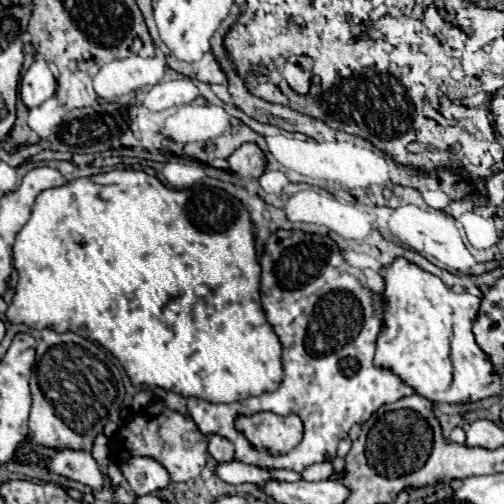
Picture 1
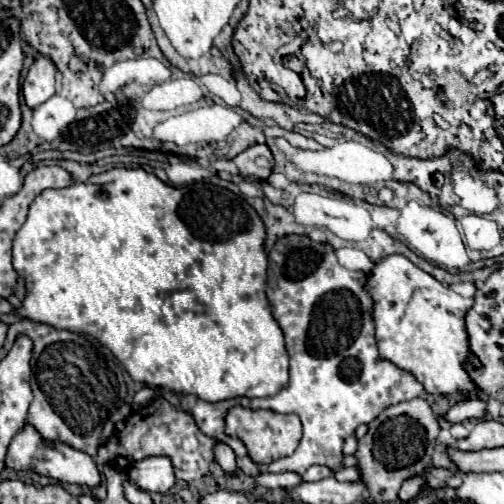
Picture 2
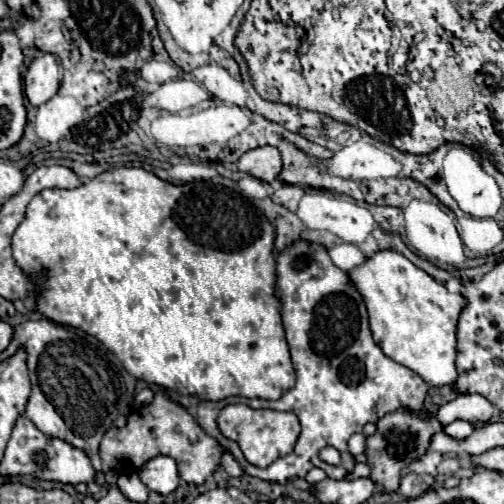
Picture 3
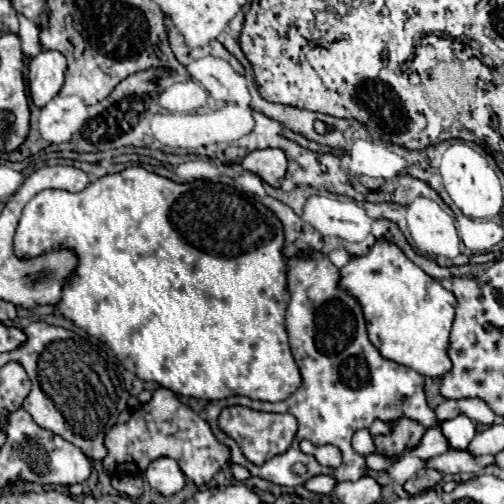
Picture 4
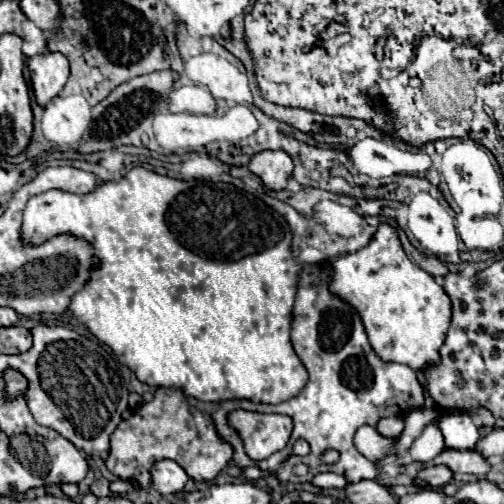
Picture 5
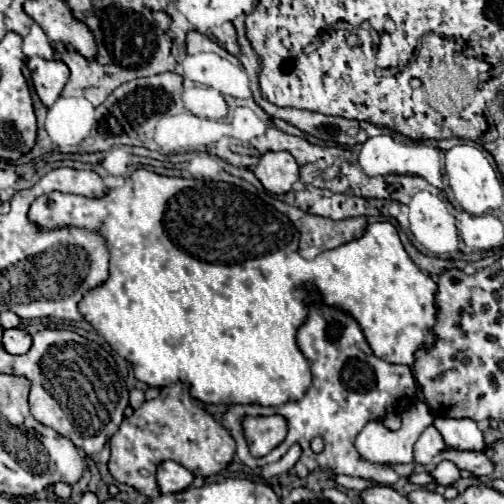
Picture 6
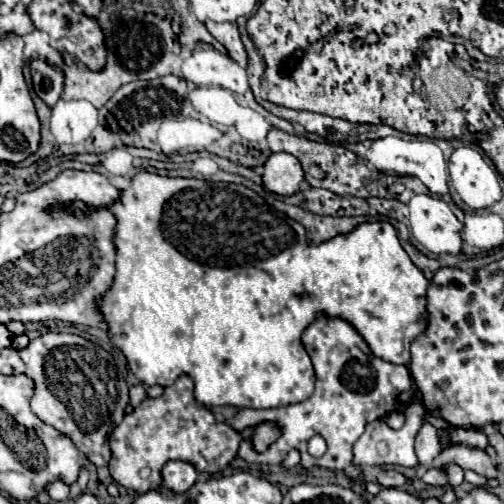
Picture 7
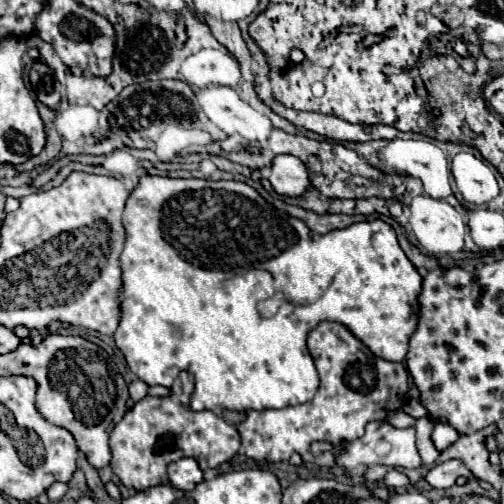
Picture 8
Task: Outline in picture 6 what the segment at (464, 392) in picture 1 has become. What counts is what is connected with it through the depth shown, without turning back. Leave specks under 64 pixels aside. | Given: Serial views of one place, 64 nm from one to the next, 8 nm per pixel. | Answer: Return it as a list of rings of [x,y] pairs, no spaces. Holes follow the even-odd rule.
[[[144,168],[134,170],[130,174],[130,178],[126,178],[124,186],[110,188],[102,198],[86,198],[86,196],[62,194],[62,192],[44,194],[44,196],[40,196],[32,202],[32,206],[28,210],[28,220],[32,220],[32,224],[36,224],[42,230],[76,226],[76,228],[84,228],[84,230],[90,230],[90,232],[98,232],[104,238],[104,244],[110,252],[110,268],[108,268],[110,276],[108,276],[108,280],[104,280],[104,284],[100,284],[94,290],[88,290],[84,294],[84,298],[78,302],[78,310],[84,316],[84,320],[112,346],[112,350],[116,350],[124,360],[128,360],[132,364],[136,378],[140,382],[146,382],[152,388],[162,388],[162,386],[168,386],[172,382],[184,382],[184,384],[190,386],[190,396],[198,398],[200,402],[206,402],[206,404],[280,406],[280,404],[286,404],[286,402],[292,402],[292,400],[300,400],[306,394],[306,390],[310,388],[310,382],[312,382],[308,360],[304,358],[304,354],[296,346],[296,330],[300,328],[300,324],[306,320],[306,314],[308,314],[308,308],[304,306],[302,298],[304,298],[306,288],[310,288],[310,286],[316,286],[322,292],[326,304],[340,306],[342,310],[350,312],[358,320],[358,324],[362,326],[364,336],[366,336],[370,348],[374,350],[374,354],[378,358],[386,360],[386,362],[414,366],[414,358],[416,358],[414,354],[418,350],[428,350],[436,342],[436,336],[434,336],[434,326],[436,326],[436,300],[434,300],[436,282],[428,274],[424,274],[410,260],[410,256],[406,254],[406,250],[404,250],[404,246],[398,238],[398,230],[390,222],[368,224],[366,234],[362,238],[358,238],[354,242],[348,242],[348,244],[342,244],[334,250],[322,252],[314,260],[304,260],[298,254],[300,234],[294,228],[294,224],[284,214],[280,214],[278,210],[264,204],[252,192],[246,192],[246,190],[242,190],[238,186],[232,186],[232,184],[226,184],[226,182],[214,182],[208,188],[208,184],[204,180],[168,178],[168,176],[160,176],[156,172],[148,172]]]

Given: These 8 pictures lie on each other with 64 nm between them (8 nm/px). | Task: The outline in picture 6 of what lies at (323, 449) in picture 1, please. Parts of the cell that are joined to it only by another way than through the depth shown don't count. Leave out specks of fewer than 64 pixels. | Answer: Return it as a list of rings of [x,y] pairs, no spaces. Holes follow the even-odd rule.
[[[316,288],[306,290],[304,302],[310,308],[308,308],[308,316],[304,324],[296,332],[296,342],[312,370],[312,386],[308,388],[306,396],[296,402],[286,402],[282,406],[232,404],[220,416],[220,424],[224,424],[224,428],[228,428],[228,432],[236,440],[236,456],[242,460],[242,464],[250,468],[278,462],[286,454],[286,450],[294,442],[298,442],[304,450],[294,470],[298,478],[306,478],[308,474],[316,470],[316,466],[320,466],[322,470],[332,470],[336,474],[372,480],[376,484],[393,484],[400,476],[391,467],[362,460],[354,448],[354,438],[370,420],[384,418],[388,412],[398,412],[404,404],[410,404],[414,400],[416,396],[414,374],[408,366],[390,364],[376,356],[368,356],[364,348],[358,344],[358,340],[366,340],[362,330],[356,328],[360,324],[342,308],[326,306]],[[270,414],[282,414],[284,418],[288,418],[288,436],[268,456],[252,458],[243,437],[242,418],[244,416],[270,416]],[[316,436],[324,440],[324,450],[320,454],[312,452],[310,448],[310,442]]]

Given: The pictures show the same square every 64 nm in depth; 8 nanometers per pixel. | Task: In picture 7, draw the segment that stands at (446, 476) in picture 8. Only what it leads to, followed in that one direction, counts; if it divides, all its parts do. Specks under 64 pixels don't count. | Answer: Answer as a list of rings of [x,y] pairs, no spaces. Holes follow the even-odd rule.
[[[430,468],[426,470],[426,474],[420,478],[424,484],[430,484],[430,486],[446,486],[448,480],[446,480],[446,474],[440,470],[440,468]]]

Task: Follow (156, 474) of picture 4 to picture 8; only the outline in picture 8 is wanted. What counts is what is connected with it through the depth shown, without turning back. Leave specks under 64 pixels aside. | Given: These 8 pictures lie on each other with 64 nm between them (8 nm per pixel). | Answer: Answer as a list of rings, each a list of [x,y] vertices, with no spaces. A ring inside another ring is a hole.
[[[182,458],[168,466],[168,478],[170,486],[178,490],[192,490],[196,484],[202,482],[202,470],[198,468],[196,460]]]

